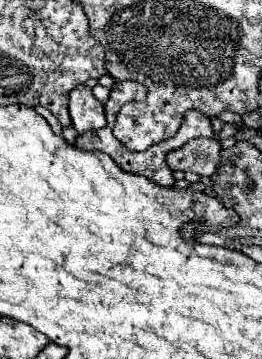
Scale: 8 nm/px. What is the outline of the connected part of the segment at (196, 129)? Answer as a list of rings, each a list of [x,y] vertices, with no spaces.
[[[198,110],[196,112],[188,112],[184,118],[184,126],[180,128],[180,132],[168,140],[168,142],[188,142],[192,138],[212,138],[212,124],[208,118],[204,118]]]

